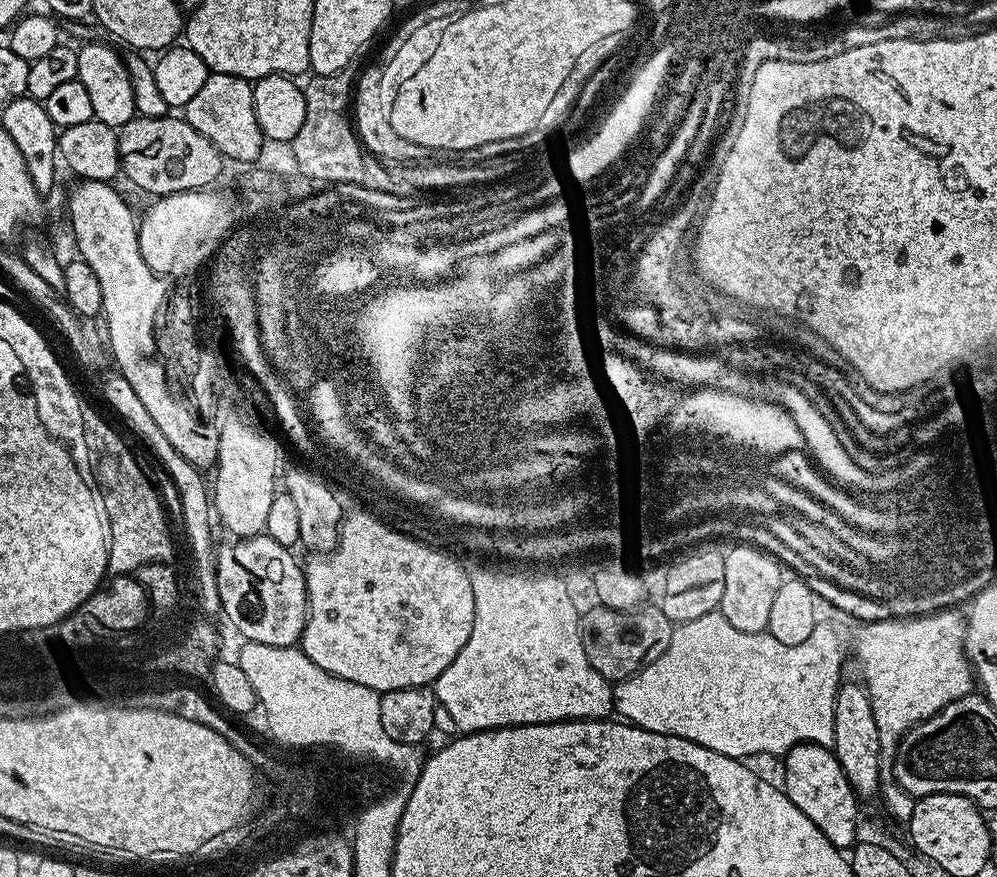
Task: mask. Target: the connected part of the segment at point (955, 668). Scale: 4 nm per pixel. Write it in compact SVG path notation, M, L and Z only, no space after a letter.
M943 610L907 619L878 620L865 623L857 634L856 660L874 710L881 753L895 753L900 738L914 725L973 691L972 662L964 651L966 620L956 612Z

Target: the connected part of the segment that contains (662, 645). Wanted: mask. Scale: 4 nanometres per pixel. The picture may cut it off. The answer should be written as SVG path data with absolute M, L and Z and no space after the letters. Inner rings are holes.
M595 606L583 613L580 621L580 637L590 658L590 666L602 674L609 682L619 682L630 678L638 670L650 666L670 646L670 623L661 610L644 612L615 612L613 608Z

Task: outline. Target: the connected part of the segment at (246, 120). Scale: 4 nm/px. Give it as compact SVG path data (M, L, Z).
M209 74L206 82L202 82L202 90L198 90L198 94L194 94L183 108L182 116L190 126L194 126L194 130L198 130L198 134L202 134L202 138L210 138L210 142L214 142L229 161L241 160L242 165L248 166L258 160L265 138L258 114L254 112L254 94L249 81L234 74Z

